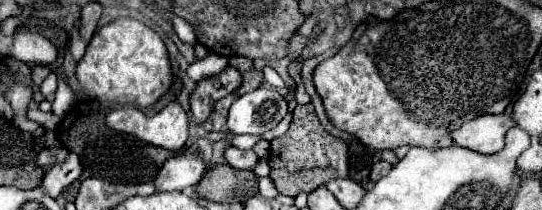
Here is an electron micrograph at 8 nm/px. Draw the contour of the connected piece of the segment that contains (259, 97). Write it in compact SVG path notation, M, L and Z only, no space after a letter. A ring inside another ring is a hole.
M258 87L238 97L228 113L228 131L264 135L286 117L284 97L268 87Z

